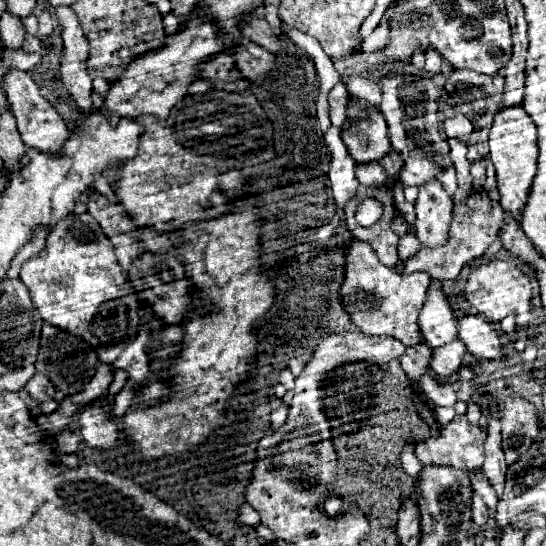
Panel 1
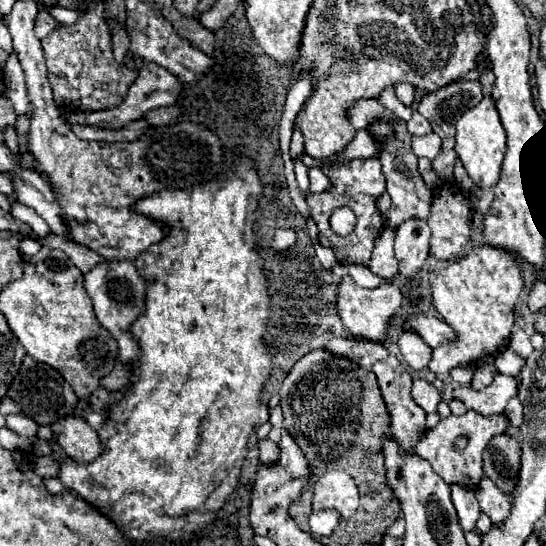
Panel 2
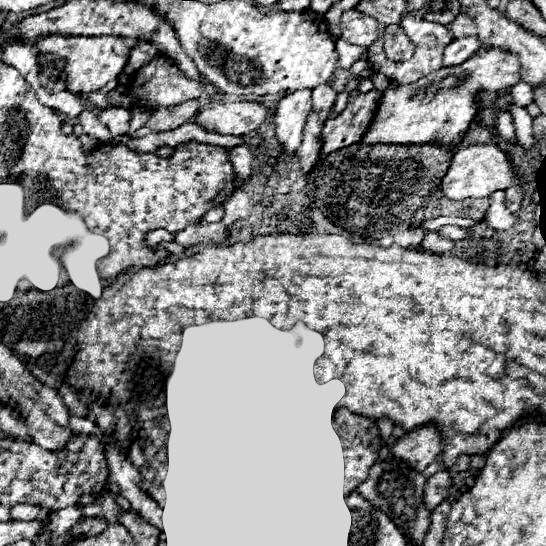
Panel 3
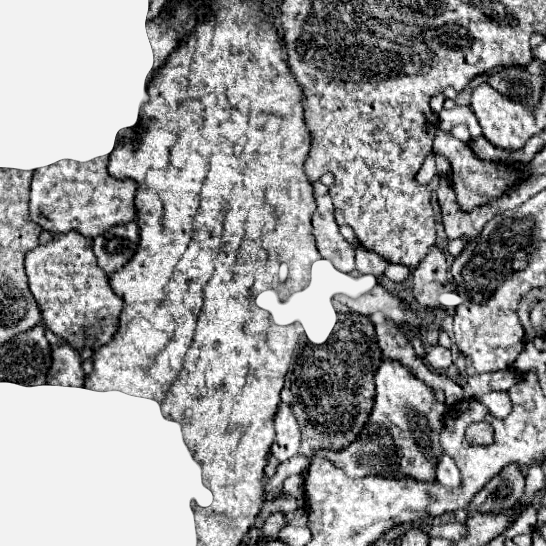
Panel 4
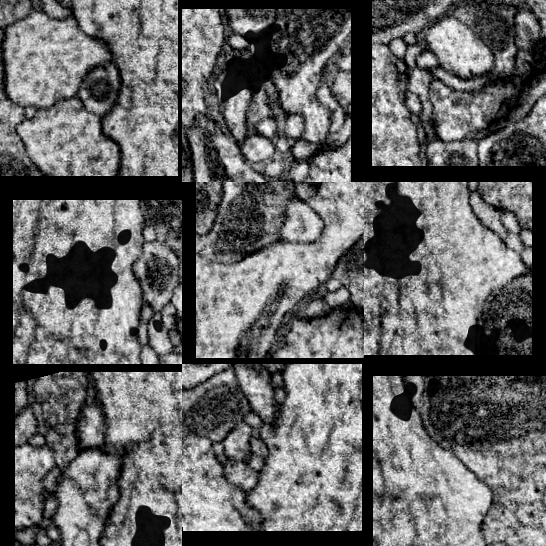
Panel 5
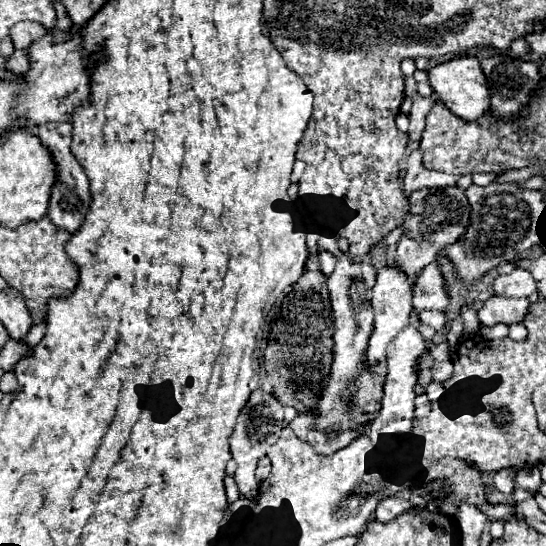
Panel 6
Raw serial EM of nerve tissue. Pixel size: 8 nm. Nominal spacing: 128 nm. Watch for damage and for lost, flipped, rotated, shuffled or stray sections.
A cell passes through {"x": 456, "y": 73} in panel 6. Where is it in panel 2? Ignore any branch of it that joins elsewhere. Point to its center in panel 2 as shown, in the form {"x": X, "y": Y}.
{"x": 481, "y": 140}

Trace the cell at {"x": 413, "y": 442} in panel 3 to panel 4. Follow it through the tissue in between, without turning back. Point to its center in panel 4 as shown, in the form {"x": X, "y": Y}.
{"x": 67, "y": 380}

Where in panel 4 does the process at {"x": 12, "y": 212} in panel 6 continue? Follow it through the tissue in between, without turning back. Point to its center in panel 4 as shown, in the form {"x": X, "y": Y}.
{"x": 72, "y": 188}

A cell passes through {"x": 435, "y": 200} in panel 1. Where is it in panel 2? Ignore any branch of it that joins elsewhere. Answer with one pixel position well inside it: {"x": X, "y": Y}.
{"x": 413, "y": 236}

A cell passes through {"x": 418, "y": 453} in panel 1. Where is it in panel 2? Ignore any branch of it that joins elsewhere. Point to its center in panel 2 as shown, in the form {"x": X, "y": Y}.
{"x": 439, "y": 447}

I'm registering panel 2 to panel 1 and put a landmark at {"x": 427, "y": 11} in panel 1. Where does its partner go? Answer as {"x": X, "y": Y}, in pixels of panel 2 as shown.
{"x": 388, "y": 22}

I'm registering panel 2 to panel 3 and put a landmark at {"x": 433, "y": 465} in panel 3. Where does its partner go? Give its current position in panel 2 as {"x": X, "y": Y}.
{"x": 44, "y": 433}

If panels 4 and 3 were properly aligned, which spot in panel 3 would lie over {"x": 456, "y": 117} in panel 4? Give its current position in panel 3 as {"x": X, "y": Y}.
{"x": 89, "y": 118}

